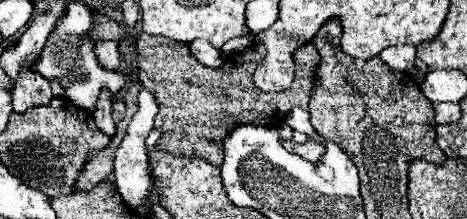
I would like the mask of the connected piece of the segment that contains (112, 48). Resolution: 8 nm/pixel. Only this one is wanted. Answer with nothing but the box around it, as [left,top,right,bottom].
[94,40,122,70]

